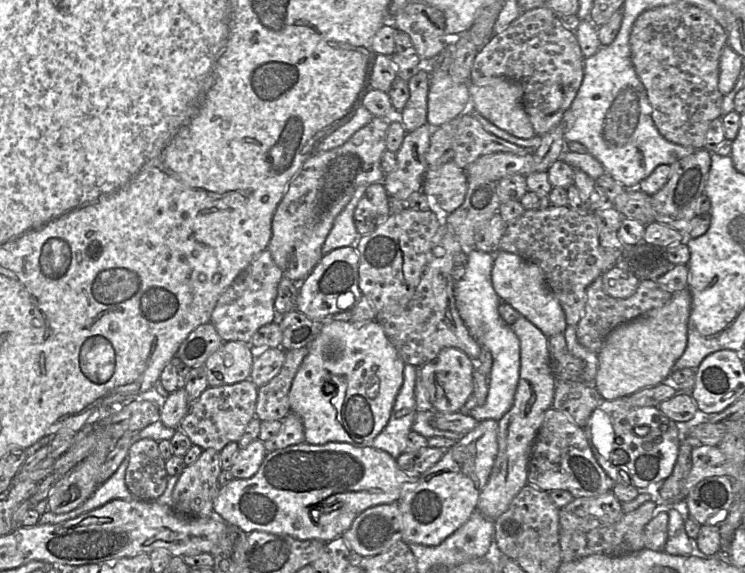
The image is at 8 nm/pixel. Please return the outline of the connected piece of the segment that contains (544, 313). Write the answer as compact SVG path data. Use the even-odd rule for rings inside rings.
M497 251L494 254L491 280L493 289L499 298L511 305L548 338L563 333L567 328L564 310L548 286L543 271L536 264L516 254Z

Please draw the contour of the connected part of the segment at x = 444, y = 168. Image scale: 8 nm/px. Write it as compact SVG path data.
M453 160L435 168L428 168L422 191L431 199L441 215L449 215L464 202L468 176Z

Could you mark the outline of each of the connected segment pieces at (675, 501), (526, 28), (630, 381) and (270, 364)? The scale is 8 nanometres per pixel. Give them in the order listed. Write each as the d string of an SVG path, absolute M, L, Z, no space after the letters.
M683 433L676 464L671 475L663 482L660 488L660 503L656 503L660 508L668 510L673 508L673 505L681 505L685 501L686 497L683 494L683 488L692 468L692 449L693 447L686 439L686 434Z
M540 6L522 12L502 32L493 35L479 49L471 68L472 83L487 77L507 77L521 84L523 89L523 105L536 135L543 136L558 125L567 110L570 109L583 80L584 56L576 34L564 27L560 17L546 6Z
M685 288L672 294L670 300L662 307L652 309L632 320L624 322L613 329L607 336L601 351L597 354L598 370L595 388L605 400L628 397L647 387L655 386L668 379L675 362L683 354L687 345L688 320L692 297Z
M250 346L254 357L250 380L257 386L263 386L275 377L285 362L285 353L278 348L256 348Z

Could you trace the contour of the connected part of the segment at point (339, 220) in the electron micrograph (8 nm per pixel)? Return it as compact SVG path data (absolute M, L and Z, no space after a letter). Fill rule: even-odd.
M359 186L351 200L335 218L333 226L322 246L323 255L334 249L346 246L354 246L360 235L354 224L354 211L364 195L368 186Z

